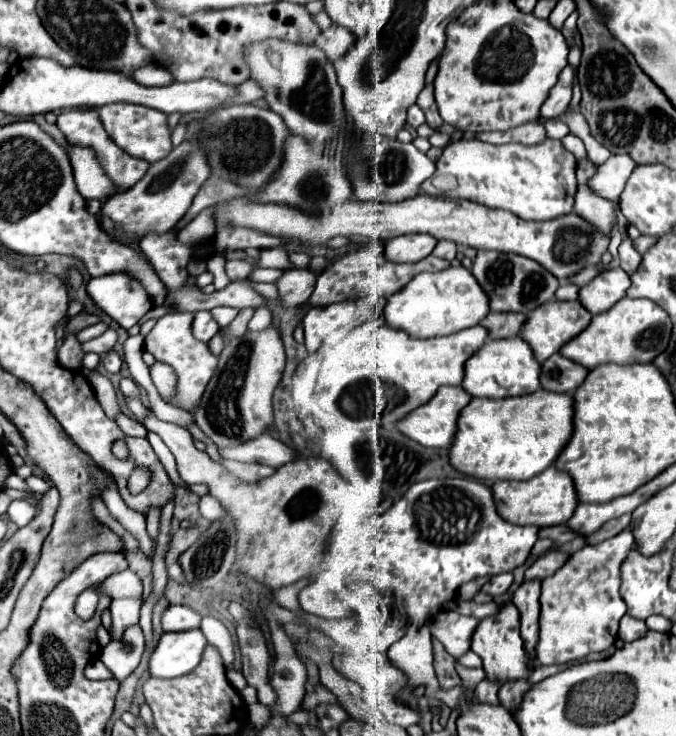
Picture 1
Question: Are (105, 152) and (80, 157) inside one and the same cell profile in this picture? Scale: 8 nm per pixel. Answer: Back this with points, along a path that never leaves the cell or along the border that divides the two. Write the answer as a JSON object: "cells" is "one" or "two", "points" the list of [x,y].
{"cells":"two","points":[[69,145],[91,148],[100,166],[114,183],[114,186],[119,188],[119,191]]}

